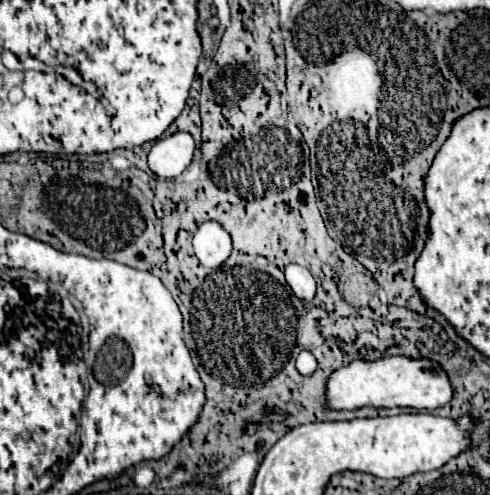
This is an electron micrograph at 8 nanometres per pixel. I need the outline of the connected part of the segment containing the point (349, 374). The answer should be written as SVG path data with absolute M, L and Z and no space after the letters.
M384 357L378 361L352 361L348 367L334 371L328 379L328 407L330 409L360 409L364 405L372 407L416 407L416 409L436 409L452 399L452 387L444 369L428 359L408 359L408 357Z

